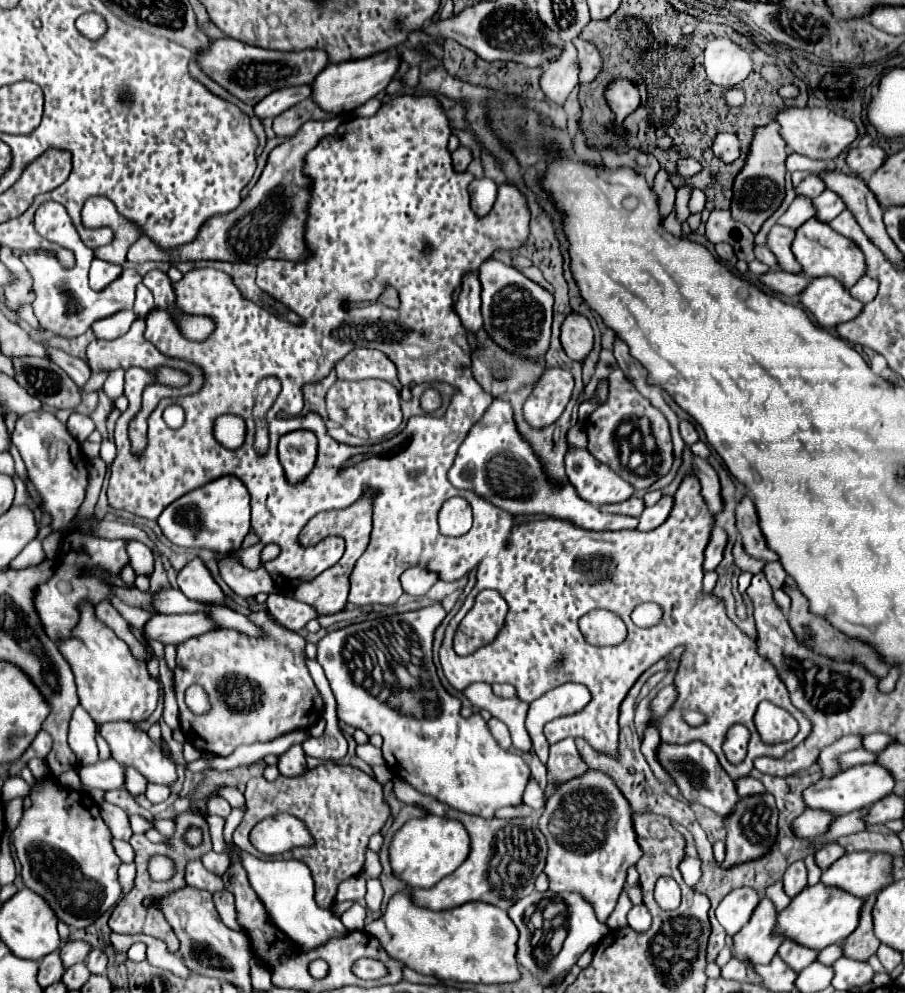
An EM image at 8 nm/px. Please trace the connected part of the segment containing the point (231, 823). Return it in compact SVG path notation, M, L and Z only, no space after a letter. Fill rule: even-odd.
M246 806L242 808L234 808L232 809L230 815L226 818L225 826L224 826L224 838L227 844L232 845L232 835L237 826L241 823L243 819L244 812L246 810Z

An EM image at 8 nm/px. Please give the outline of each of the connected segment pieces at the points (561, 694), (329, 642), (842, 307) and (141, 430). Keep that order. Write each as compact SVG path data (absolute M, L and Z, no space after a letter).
M569 682L549 690L547 694L543 694L541 698L529 704L527 732L533 740L533 752L541 758L543 764L547 764L549 758L549 742L543 734L545 724L559 716L579 712L583 706L587 706L589 700L591 700L591 692L585 686L577 682Z
M435 604L435 606L429 606L429 608L421 608L421 610L413 610L413 612L403 612L403 614L393 614L393 616L383 616L383 618L377 618L377 620L367 620L367 622L361 622L361 624L351 624L343 630L335 630L335 632L329 632L323 640L319 640L317 644L317 662L323 666L325 670L325 676L329 680L329 686L335 694L335 700L337 700L337 716L341 722L349 724L349 726L355 726L355 728L361 728L365 734L381 734L383 736L383 758L389 766L389 770L393 774L397 774L399 778L403 778L405 782L409 782L417 792L425 794L425 796L431 796L459 812L465 812L465 814L475 814L475 816L483 816L483 818L493 818L495 810L503 808L503 806L515 806L515 804L521 804L521 796L523 796L523 790L525 790L525 784L529 780L529 766L523 762L521 756L517 754L509 754L507 750L499 748L499 744L495 742L495 738L491 736L491 732L487 730L487 724L485 720L481 718L480 713L473 714L469 718L463 718L461 716L461 700L451 696L439 682L439 676L437 676L437 668L435 668L435 662L433 662L433 636L435 636L435 630L437 626L443 622L443 618L447 616L447 612L443 610L441 604Z
M831 276L813 278L809 286L799 294L799 302L811 312L821 328L831 328L855 318L863 304L851 298L843 284Z
M135 320L133 322L133 326L131 326L131 330L125 334L125 336L119 336L119 338L115 338L115 340L93 340L89 346L87 346L87 360L89 360L89 366L91 366L91 372L111 372L111 370L117 370L117 368L131 368L131 366L139 366L139 368L143 368L143 370L147 370L147 372L153 372L153 370L157 370L157 368L161 368L161 366L169 366L169 368L173 368L173 370L181 370L181 372L187 372L190 375L190 383L186 386L181 386L181 388L171 388L171 386L165 386L165 384L149 384L147 388L145 388L145 402L143 402L143 408L141 408L141 412L133 418L133 422L131 422L131 426L129 426L129 436L131 436L131 444L133 444L133 450L135 452L141 452L143 448L145 448L145 444L147 444L147 440L145 440L145 434L147 434L147 416L151 414L151 410L157 406L157 402L161 400L161 398L165 398L165 396L184 396L187 394L194 394L201 389L203 386L203 370L199 368L199 366L190 363L183 362L183 360L175 360L175 358L169 358L169 356L165 356L165 354L161 354L151 342L147 342L145 338L143 338L143 330L145 330L145 320Z

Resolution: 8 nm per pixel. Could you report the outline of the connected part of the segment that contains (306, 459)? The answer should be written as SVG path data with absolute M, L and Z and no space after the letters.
M293 430L279 440L279 462L289 484L303 482L317 460L317 438L309 430Z

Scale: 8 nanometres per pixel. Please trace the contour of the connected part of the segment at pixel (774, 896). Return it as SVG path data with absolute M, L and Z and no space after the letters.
M775 882L775 884L767 886L765 896L775 904L777 910L783 910L789 904L789 896L783 892L783 882Z

